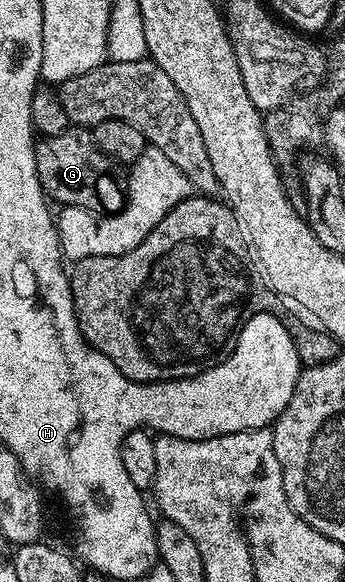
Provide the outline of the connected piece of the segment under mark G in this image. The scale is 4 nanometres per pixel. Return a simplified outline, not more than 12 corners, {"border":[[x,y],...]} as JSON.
{"border":[[87,129],[39,139],[42,190],[68,208],[122,208],[116,165]]}

